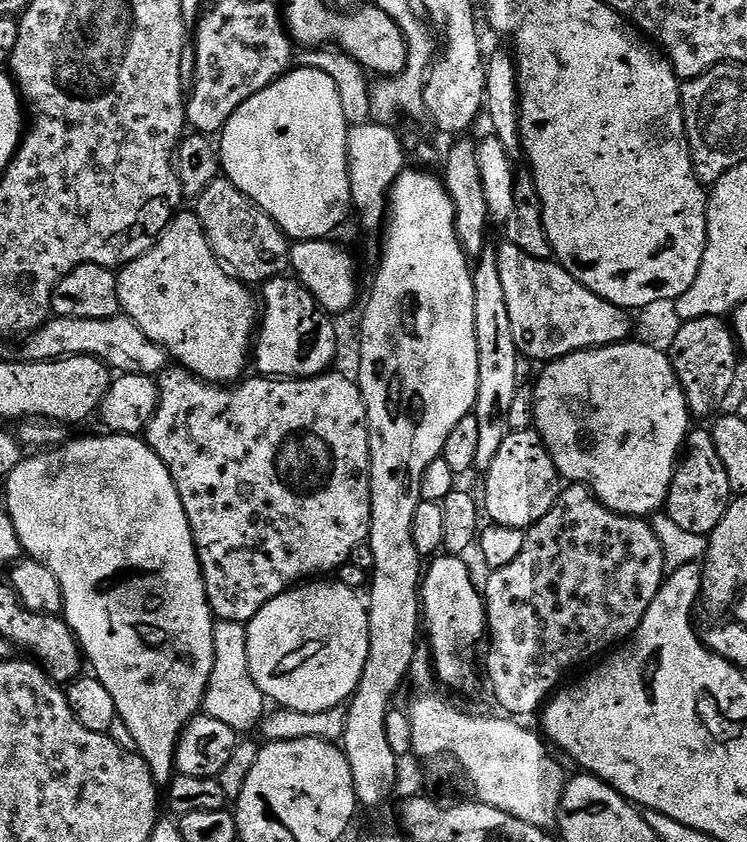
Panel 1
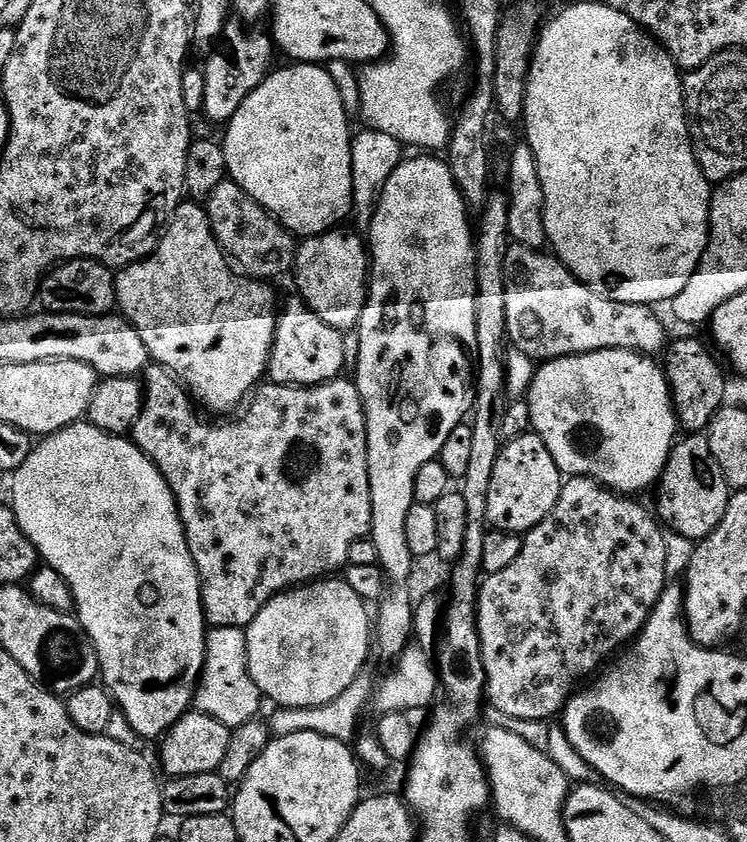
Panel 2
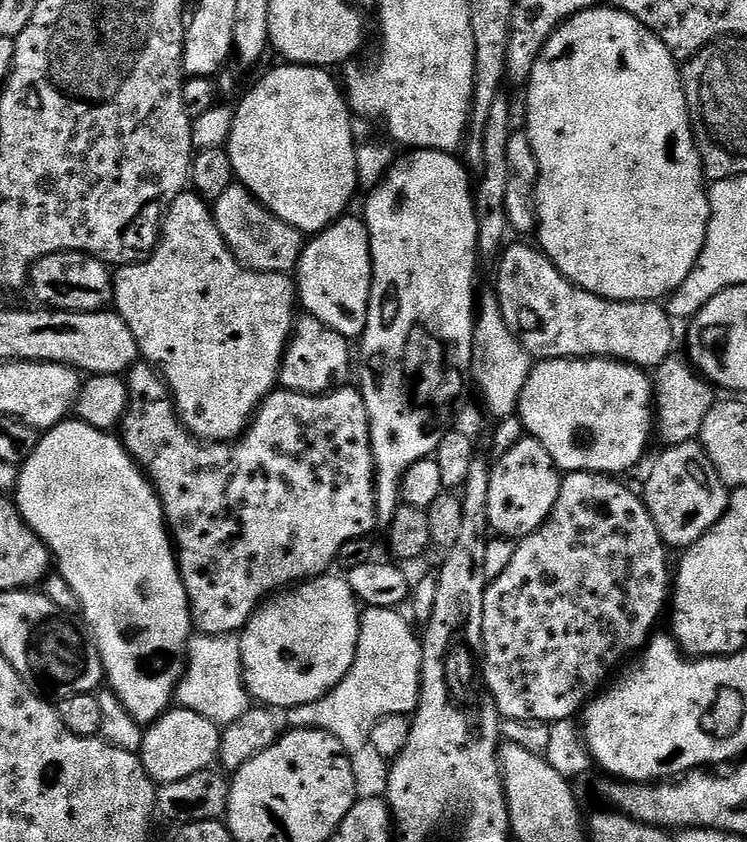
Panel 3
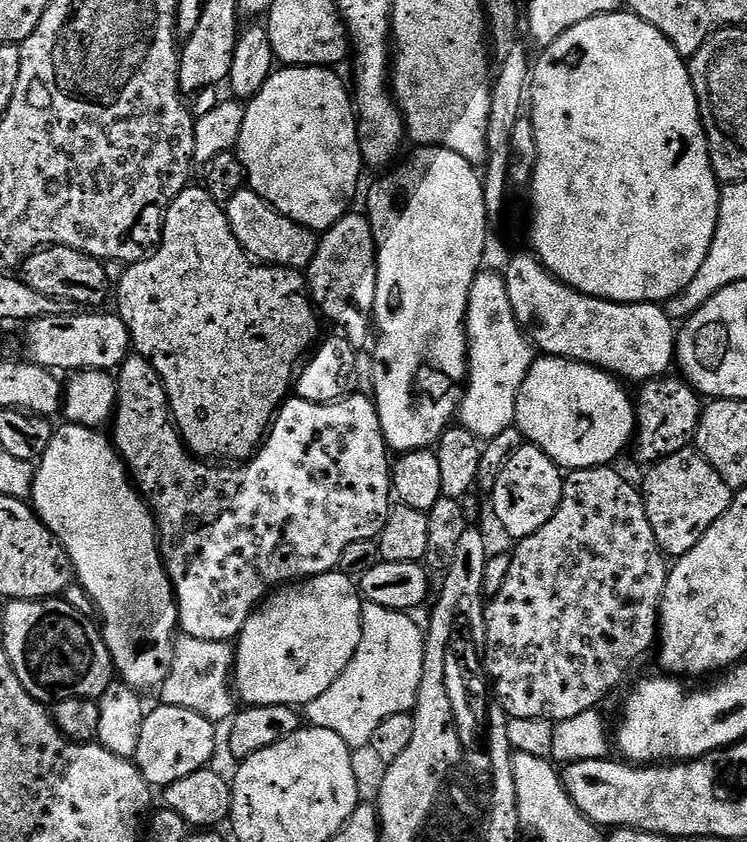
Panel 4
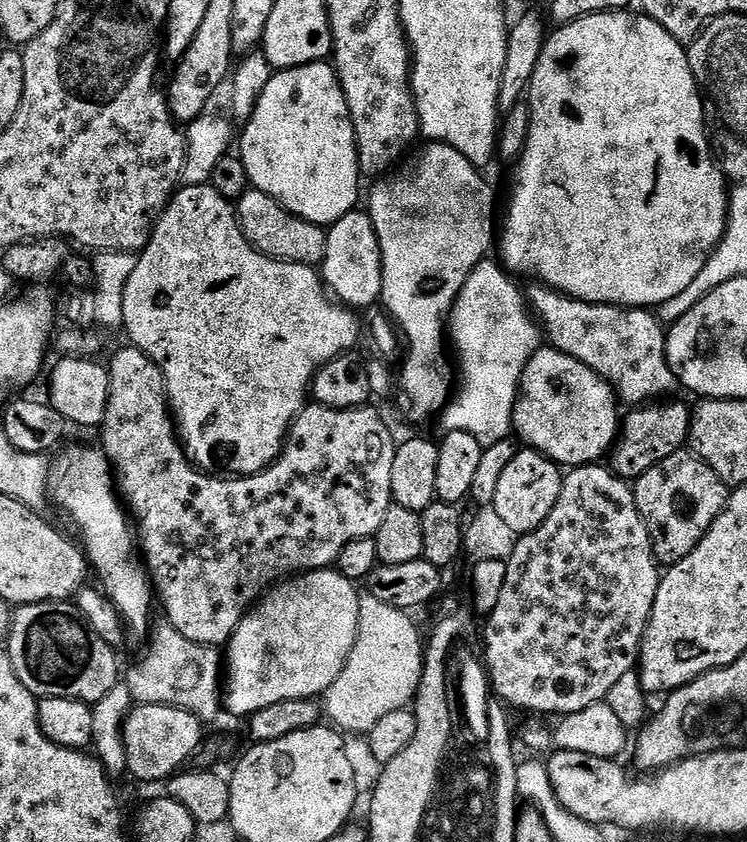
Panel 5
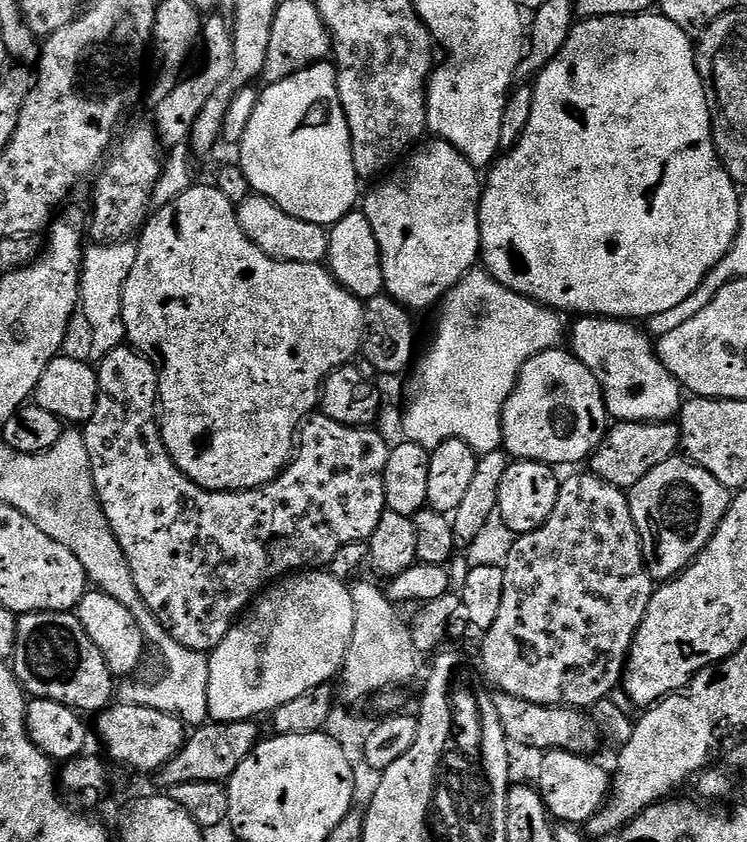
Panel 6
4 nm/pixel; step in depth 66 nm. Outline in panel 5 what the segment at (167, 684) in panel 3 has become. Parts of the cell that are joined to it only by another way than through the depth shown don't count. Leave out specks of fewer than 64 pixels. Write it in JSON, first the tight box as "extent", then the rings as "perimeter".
{"extent":[48,446,154,645],"perimeter":[[[96,446],[66,449],[57,460],[51,461],[48,491],[51,503],[56,503],[66,515],[72,516],[72,524],[77,532],[75,535],[82,545],[82,551],[94,576],[96,572],[100,579],[98,584],[104,596],[111,600],[123,620],[127,639],[143,645],[149,639],[154,623],[154,589],[138,551],[138,540],[129,513],[121,497],[114,491],[107,456]]]}

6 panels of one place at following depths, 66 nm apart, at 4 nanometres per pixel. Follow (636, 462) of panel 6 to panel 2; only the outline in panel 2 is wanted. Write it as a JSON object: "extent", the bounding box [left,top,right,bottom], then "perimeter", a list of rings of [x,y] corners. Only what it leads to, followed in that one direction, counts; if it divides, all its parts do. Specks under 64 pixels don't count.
{"extent":[662,340,726,434],"perimeter":[[[676,340],[673,344],[671,341],[662,353],[662,367],[664,376],[668,379],[668,391],[672,393],[672,407],[676,409],[676,422],[688,434],[707,433],[714,414],[718,414],[718,410],[726,404],[724,400],[725,365],[717,359],[713,349],[709,348],[700,340]]]}

